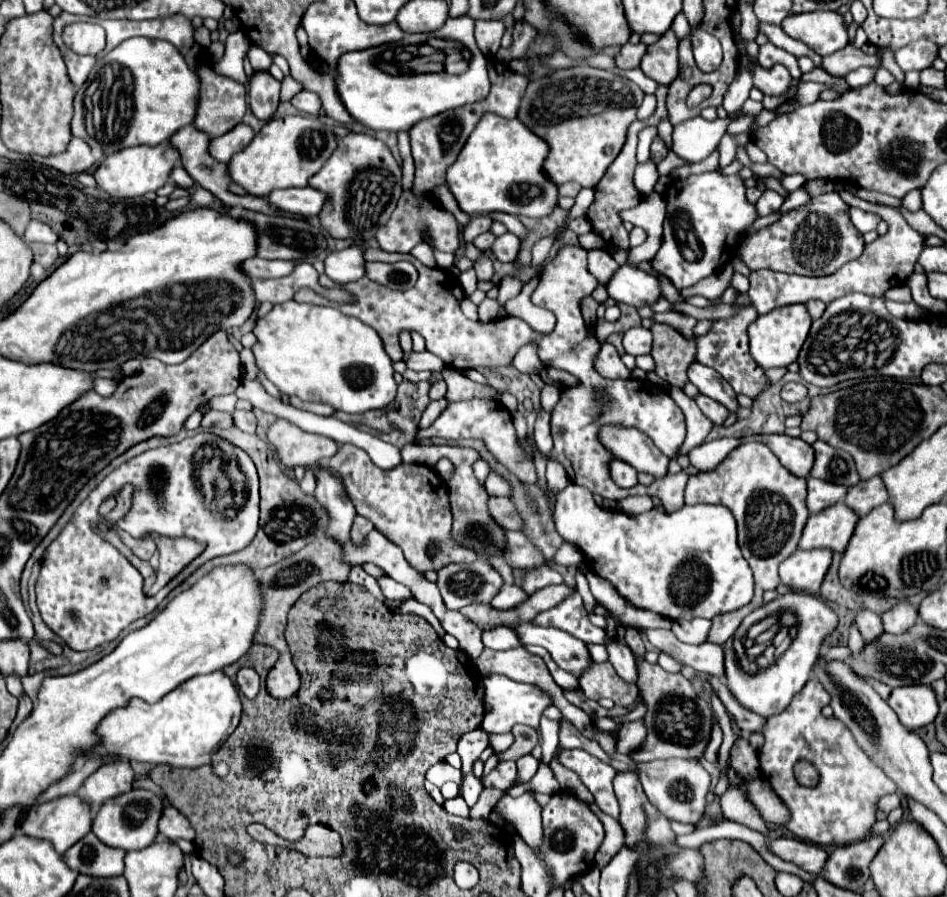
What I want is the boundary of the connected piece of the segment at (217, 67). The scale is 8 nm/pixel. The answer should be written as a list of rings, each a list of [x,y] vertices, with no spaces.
[[[239,33],[237,35],[229,35],[229,39],[227,39],[225,55],[219,61],[215,61],[211,67],[213,67],[213,71],[217,75],[229,77],[229,79],[245,85],[247,83],[247,75],[243,71],[243,57],[245,57],[245,53],[249,49],[249,39],[247,39],[245,33],[243,35],[239,35]]]

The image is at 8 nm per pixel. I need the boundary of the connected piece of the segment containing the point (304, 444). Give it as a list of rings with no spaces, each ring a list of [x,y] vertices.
[[[277,419],[269,427],[267,437],[275,447],[279,461],[289,469],[293,469],[295,465],[317,467],[319,463],[329,461],[339,449],[333,439],[307,433],[287,419]]]

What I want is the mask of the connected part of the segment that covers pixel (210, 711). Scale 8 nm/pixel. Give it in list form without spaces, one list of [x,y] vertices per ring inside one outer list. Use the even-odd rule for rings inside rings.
[[[213,671],[209,675],[195,675],[195,677],[187,679],[185,683],[181,683],[179,687],[175,687],[171,693],[167,693],[157,703],[145,703],[143,699],[131,699],[125,707],[111,711],[95,729],[95,733],[99,735],[99,745],[93,747],[91,751],[85,751],[83,755],[79,755],[77,761],[81,761],[81,765],[83,765],[89,759],[115,757],[115,759],[127,759],[127,761],[153,763],[153,765],[165,763],[165,765],[173,765],[173,767],[195,769],[195,767],[211,763],[211,757],[213,757],[213,753],[217,753],[221,741],[225,741],[239,725],[241,711],[243,711],[243,705],[241,705],[239,689],[227,675],[223,675],[223,671]]]

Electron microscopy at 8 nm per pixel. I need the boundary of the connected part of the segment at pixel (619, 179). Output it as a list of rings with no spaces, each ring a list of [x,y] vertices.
[[[659,85],[657,91],[655,91],[655,95],[657,95],[657,109],[655,109],[655,113],[653,113],[649,119],[645,119],[645,121],[639,121],[639,119],[637,119],[637,121],[631,123],[631,127],[629,127],[629,131],[627,131],[627,143],[623,145],[623,149],[621,149],[621,153],[617,155],[617,159],[609,165],[607,173],[603,175],[603,179],[597,183],[597,187],[595,187],[595,201],[593,201],[593,205],[587,209],[587,219],[589,219],[589,223],[591,223],[593,233],[597,233],[605,243],[615,245],[615,247],[621,247],[621,249],[629,249],[629,233],[625,231],[625,227],[623,227],[623,223],[621,223],[621,219],[619,219],[619,211],[621,211],[621,209],[627,209],[627,207],[635,207],[635,205],[639,205],[641,199],[643,199],[643,195],[639,193],[639,189],[637,189],[635,183],[633,183],[633,173],[635,173],[635,165],[637,165],[637,159],[635,159],[637,133],[639,133],[643,127],[651,125],[651,123],[659,123],[659,121],[667,115],[667,109],[665,109],[667,87]]]

